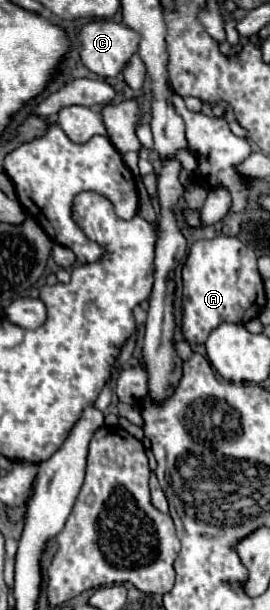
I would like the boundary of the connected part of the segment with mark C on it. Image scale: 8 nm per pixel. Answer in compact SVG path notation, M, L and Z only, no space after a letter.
M91 20L81 28L79 40L81 40L81 52L79 52L81 62L93 74L103 76L103 78L113 78L123 70L127 60L137 52L141 36L135 30L127 28L125 24L117 24L113 20Z

